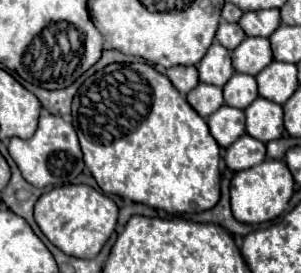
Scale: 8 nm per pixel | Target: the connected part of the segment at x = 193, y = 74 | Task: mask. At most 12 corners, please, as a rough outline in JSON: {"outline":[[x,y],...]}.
{"outline":[[183,65],[167,69],[165,75],[181,95],[199,83],[197,69]]}

